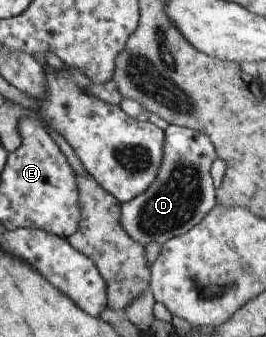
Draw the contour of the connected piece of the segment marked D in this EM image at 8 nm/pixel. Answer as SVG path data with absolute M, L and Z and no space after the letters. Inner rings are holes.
M168 125L163 131L163 155L156 178L145 191L121 203L124 230L144 246L153 242L163 245L172 237L192 230L217 204L210 177L210 166L217 154L209 136L178 125Z

